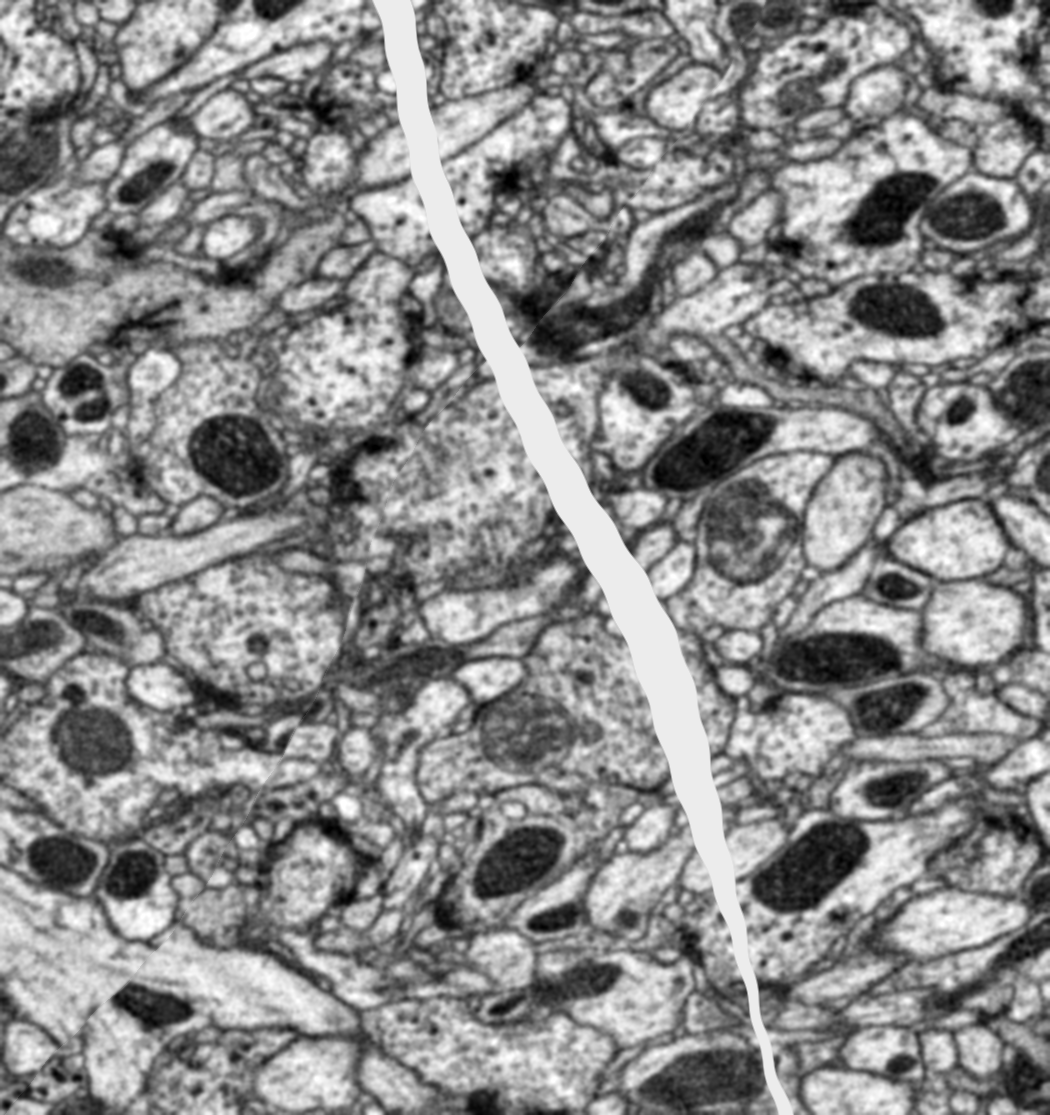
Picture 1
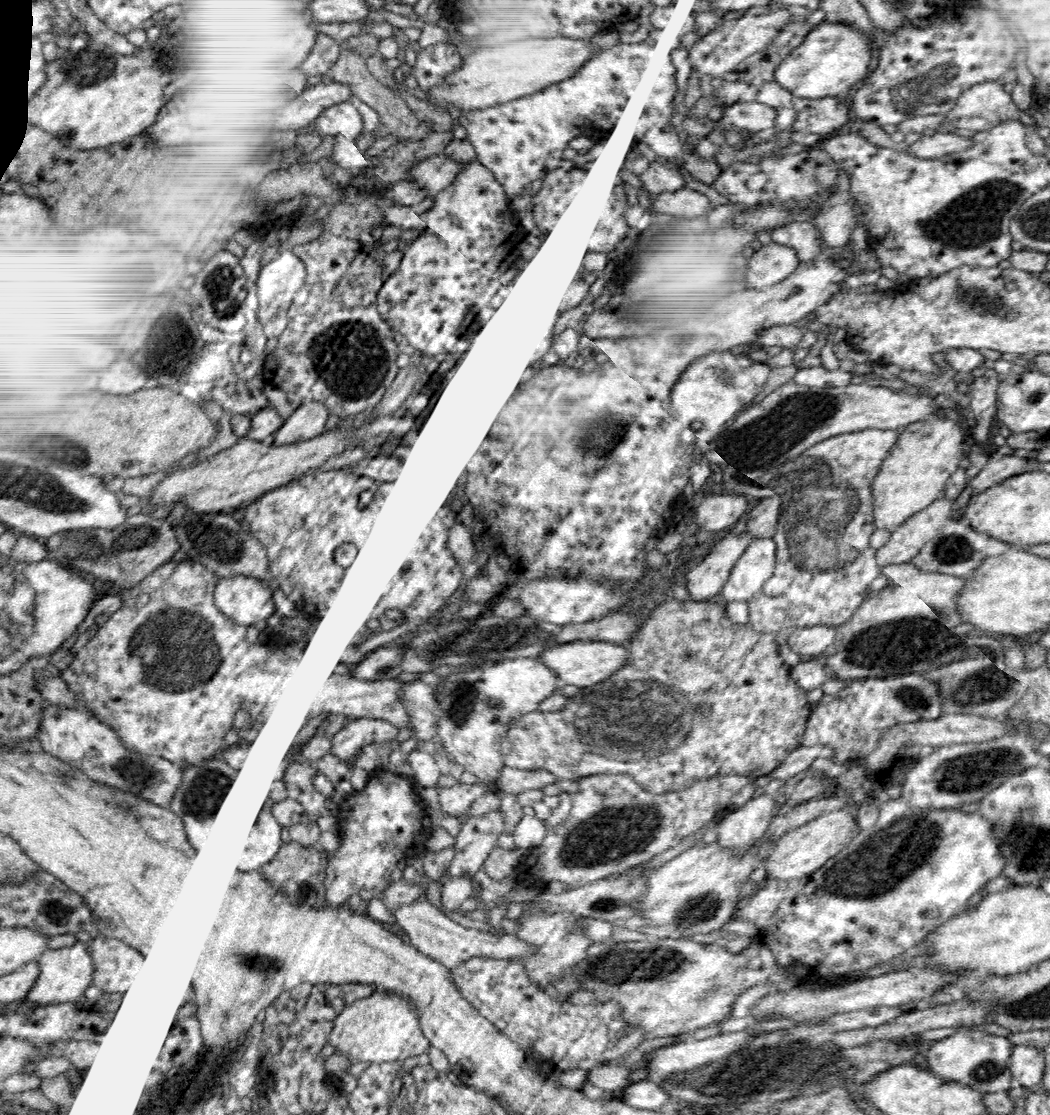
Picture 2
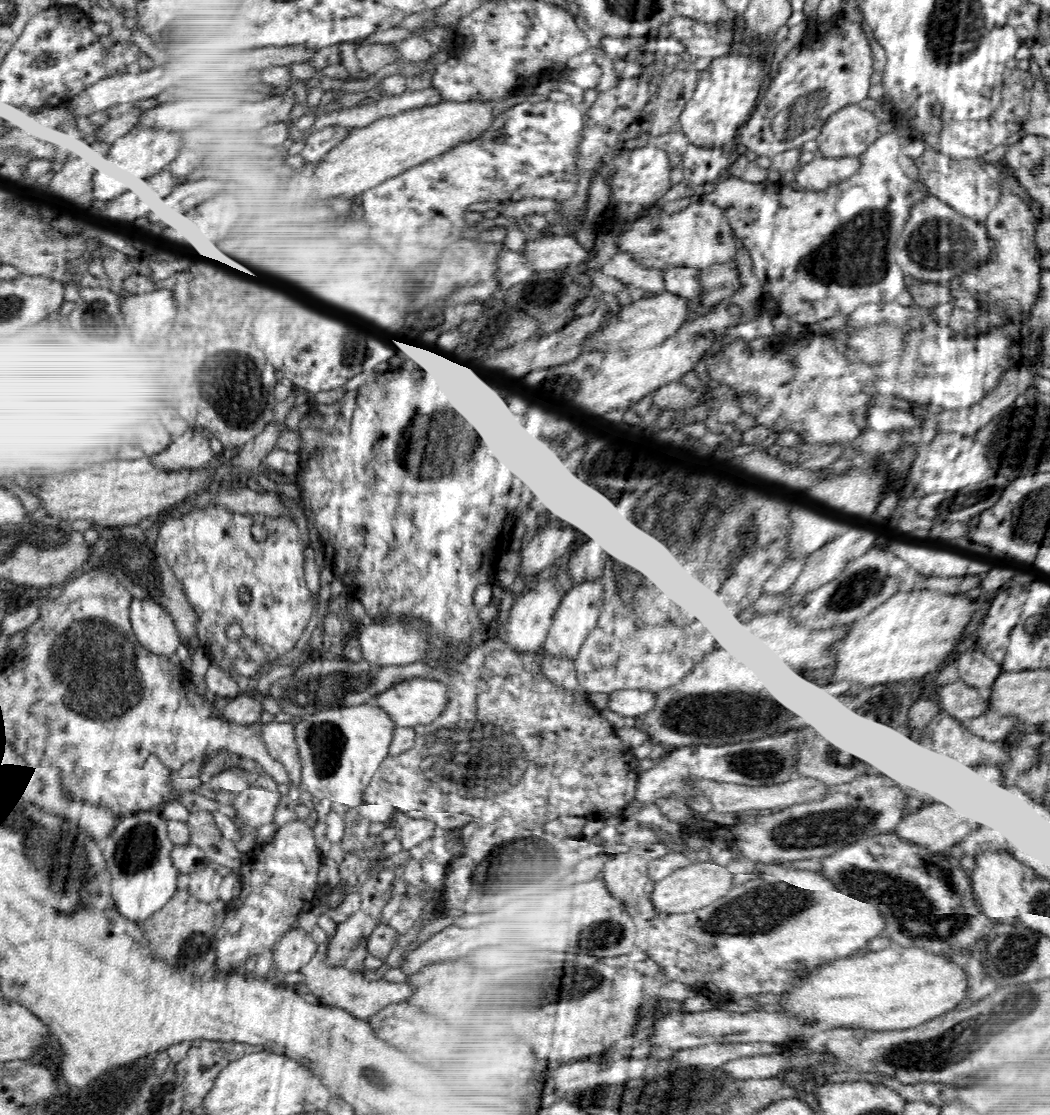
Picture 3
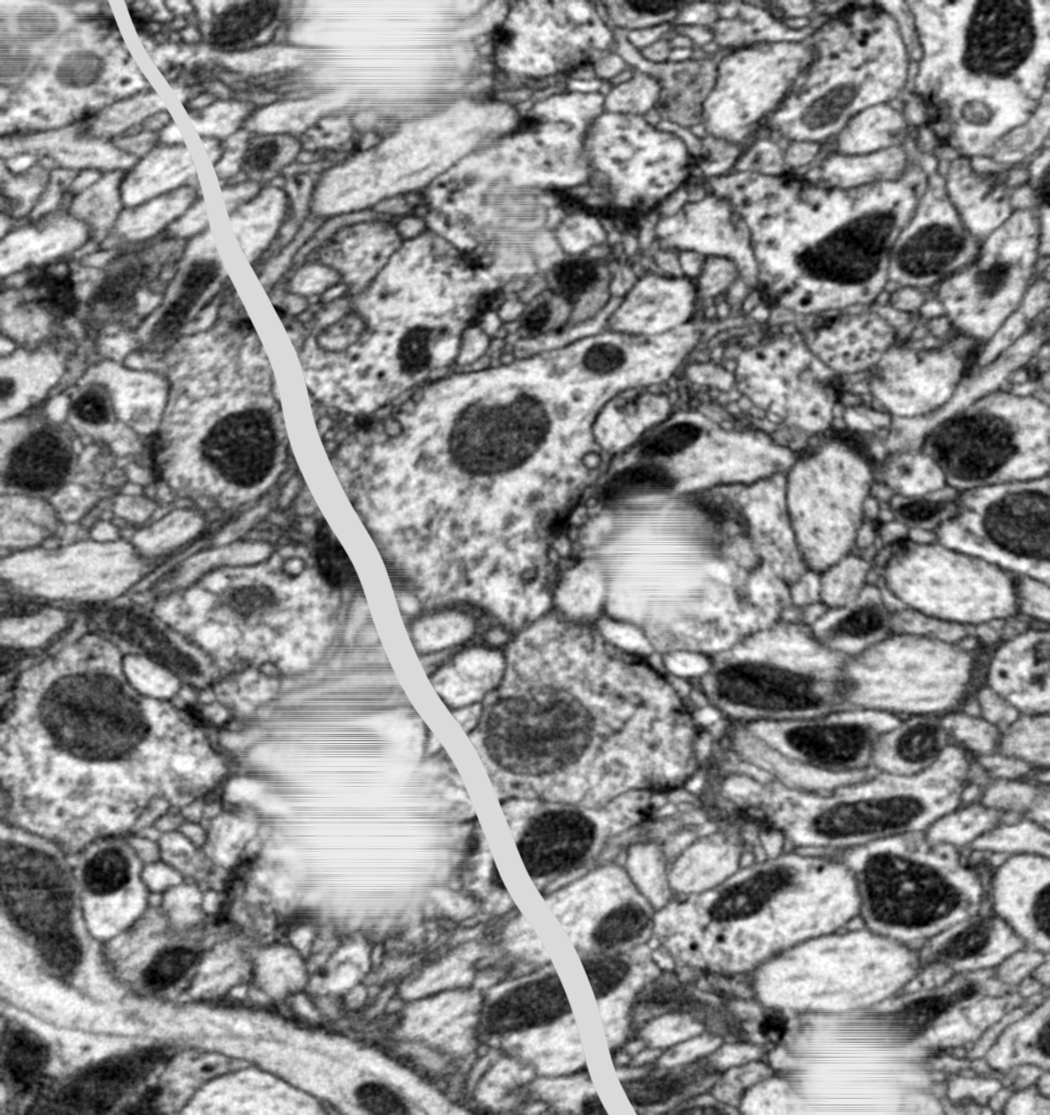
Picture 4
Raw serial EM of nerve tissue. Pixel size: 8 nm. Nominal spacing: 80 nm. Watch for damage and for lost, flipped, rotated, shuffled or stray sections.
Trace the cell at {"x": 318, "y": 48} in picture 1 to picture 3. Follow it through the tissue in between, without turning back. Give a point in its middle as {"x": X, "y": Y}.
{"x": 273, "y": 57}

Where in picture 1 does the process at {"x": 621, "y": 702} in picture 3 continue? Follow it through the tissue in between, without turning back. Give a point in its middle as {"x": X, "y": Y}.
{"x": 740, "y": 647}

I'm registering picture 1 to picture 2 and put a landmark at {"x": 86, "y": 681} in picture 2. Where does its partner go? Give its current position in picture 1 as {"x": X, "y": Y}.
{"x": 6, "y": 769}

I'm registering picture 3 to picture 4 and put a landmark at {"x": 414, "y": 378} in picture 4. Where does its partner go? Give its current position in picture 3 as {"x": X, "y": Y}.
{"x": 356, "y": 366}

